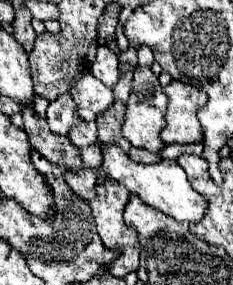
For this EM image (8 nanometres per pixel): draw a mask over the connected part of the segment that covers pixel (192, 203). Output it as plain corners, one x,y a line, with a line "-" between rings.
102,145
102,169
108,175
108,179
124,185
130,193
138,195
146,205
162,211
164,215
170,215
178,221
188,221
188,223
196,223
204,217
206,213
206,205
202,195
198,195
190,181
186,179
184,169
176,163
176,161
160,161
156,165
142,165
136,163
128,157
126,151
122,151
116,145

